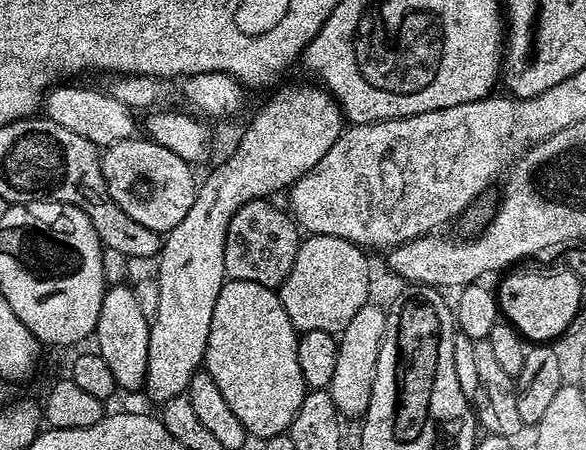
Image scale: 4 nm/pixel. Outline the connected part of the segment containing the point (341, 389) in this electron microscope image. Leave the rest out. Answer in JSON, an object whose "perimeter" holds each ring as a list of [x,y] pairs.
{"perimeter":[[[368,301],[364,307],[357,309],[353,321],[349,321],[349,325],[345,325],[338,336],[337,366],[329,390],[333,405],[337,405],[344,420],[359,421],[367,414],[373,393],[373,377],[377,373],[377,357],[381,353],[381,341],[385,337],[386,328],[387,311],[379,308],[375,301]]]}

